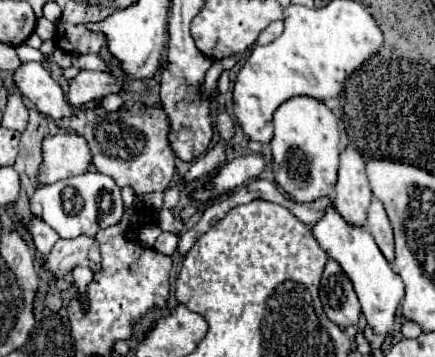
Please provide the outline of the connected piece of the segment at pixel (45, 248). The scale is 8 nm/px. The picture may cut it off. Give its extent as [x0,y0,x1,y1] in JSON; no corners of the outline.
[30,218,60,256]

